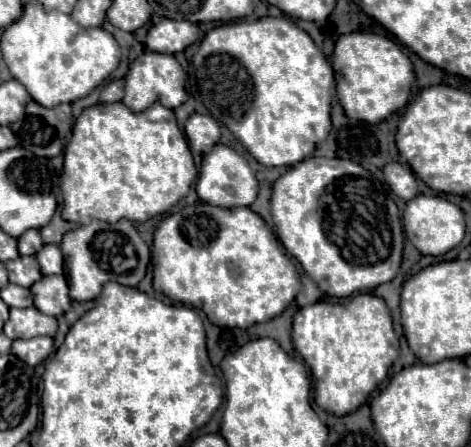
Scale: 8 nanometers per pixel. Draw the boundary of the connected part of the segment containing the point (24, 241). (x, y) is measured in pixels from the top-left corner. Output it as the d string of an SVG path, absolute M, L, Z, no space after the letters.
M29 229L19 237L19 253L21 255L35 255L43 247L41 235L37 229Z

